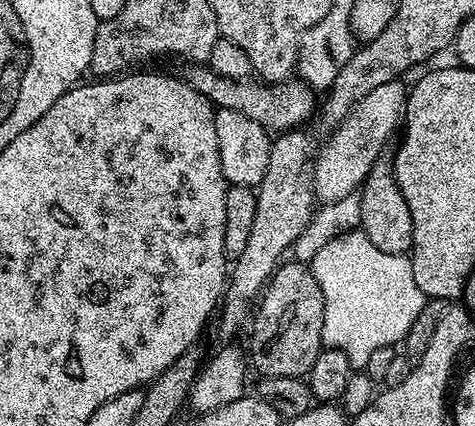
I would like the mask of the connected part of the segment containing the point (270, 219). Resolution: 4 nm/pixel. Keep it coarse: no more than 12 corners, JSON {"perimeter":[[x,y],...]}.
{"perimeter":[[307,129],[282,132],[230,264],[223,341],[245,327],[317,210]]}

